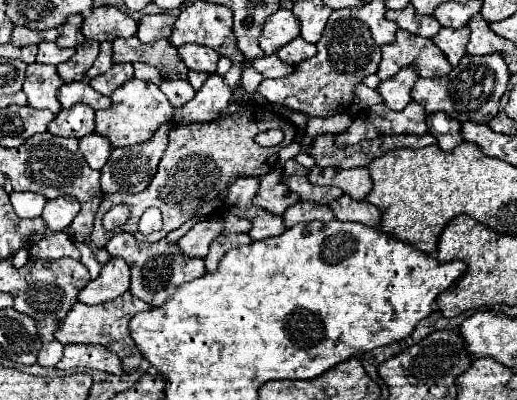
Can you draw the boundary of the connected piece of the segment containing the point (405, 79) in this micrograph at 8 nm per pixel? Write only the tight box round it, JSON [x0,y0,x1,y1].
[376,68,418,112]

